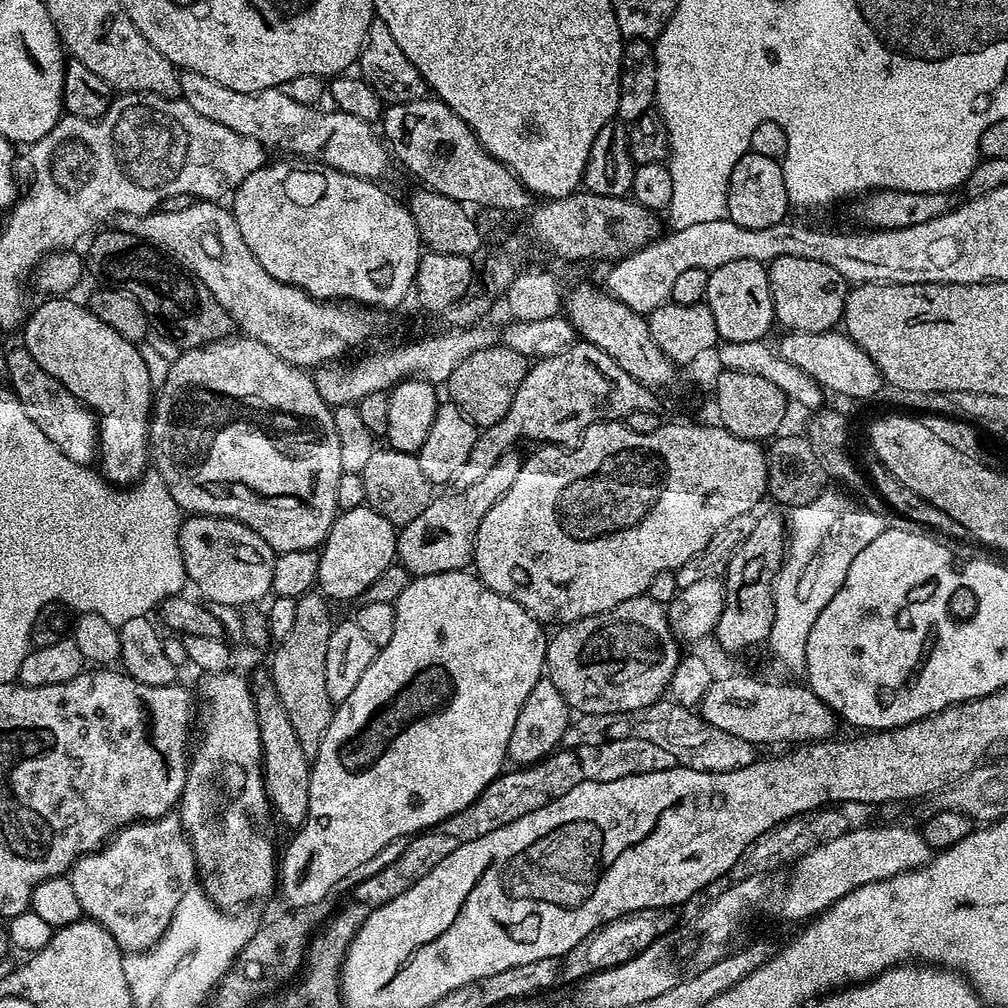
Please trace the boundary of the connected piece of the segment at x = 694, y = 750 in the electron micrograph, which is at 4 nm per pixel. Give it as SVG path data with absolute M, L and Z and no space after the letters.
M671 698L655 700L650 706L641 708L631 715L627 712L611 712L610 714L580 714L569 723L566 734L562 734L561 745L565 749L575 750L582 746L602 746L602 742L614 742L631 735L646 738L646 742L655 742L663 746L668 753L674 754L677 765L681 768L693 768L703 772L729 772L742 766L750 766L750 762L720 762L722 746L710 746L710 738L720 734L717 726L703 719L699 711L676 703Z

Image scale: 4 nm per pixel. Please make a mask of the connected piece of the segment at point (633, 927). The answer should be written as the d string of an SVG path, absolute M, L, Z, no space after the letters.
M647 908L646 910L634 910L630 914L611 920L609 924L603 924L597 932L592 932L574 950L570 950L562 958L564 964L564 976L573 982L579 982L586 976L592 976L595 972L610 970L614 966L622 966L622 962L630 962L650 942L658 942L662 934L670 934L681 923L681 913L676 908Z

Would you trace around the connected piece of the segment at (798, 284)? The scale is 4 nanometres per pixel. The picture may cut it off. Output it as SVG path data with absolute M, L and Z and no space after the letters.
M789 256L774 258L767 265L767 270L772 311L779 327L781 324L788 332L818 334L833 331L843 321L850 285L838 270L822 266L822 262L810 262L810 258Z

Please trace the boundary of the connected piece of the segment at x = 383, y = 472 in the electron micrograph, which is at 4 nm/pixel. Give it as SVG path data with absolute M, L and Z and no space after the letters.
M387 446L377 447L374 454L370 454L370 463L366 470L360 473L362 482L366 486L366 504L382 518L386 518L394 526L403 526L414 522L426 506L434 499L434 485L422 474L419 455L394 450Z

